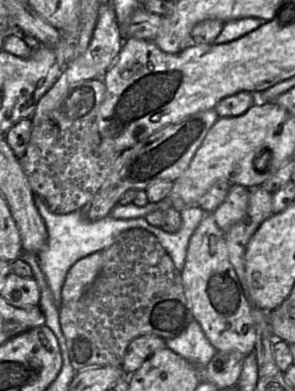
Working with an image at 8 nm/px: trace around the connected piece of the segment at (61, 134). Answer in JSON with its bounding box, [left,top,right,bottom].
[18,79,121,214]

